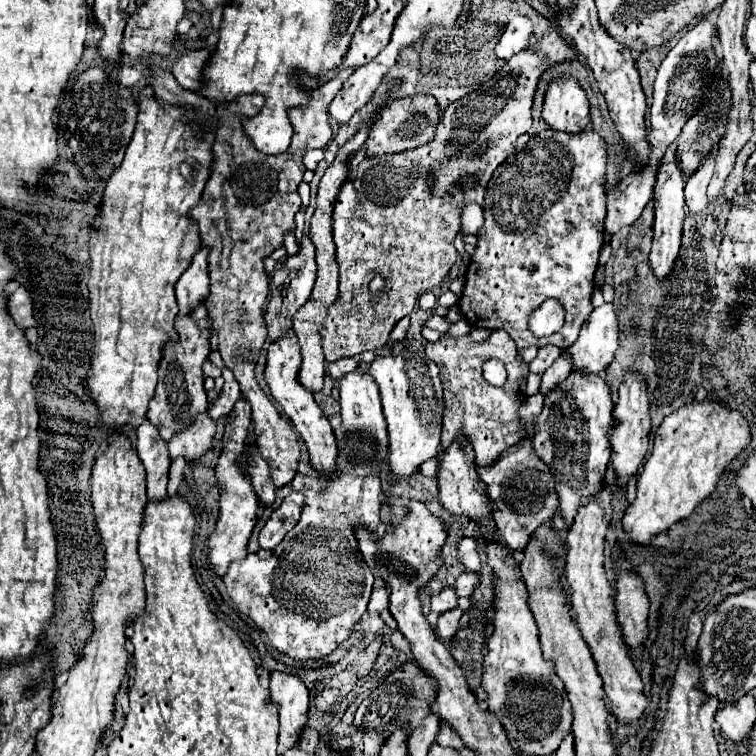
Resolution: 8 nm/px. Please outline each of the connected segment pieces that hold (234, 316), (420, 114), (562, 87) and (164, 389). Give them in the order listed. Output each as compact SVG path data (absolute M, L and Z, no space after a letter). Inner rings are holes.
M152 66L154 80L150 82L154 88L154 96L164 102L188 106L190 118L200 122L218 122L216 142L212 146L214 164L210 178L206 182L202 202L204 206L196 206L190 210L190 216L200 224L202 242L210 248L208 270L210 270L210 296L206 298L206 308L212 318L212 326L218 332L218 350L222 354L224 364L234 372L234 378L240 384L242 394L252 404L252 420L254 432L258 438L258 448L270 466L270 476L276 486L290 484L298 458L298 434L286 422L268 396L262 392L258 382L254 380L254 366L258 362L262 344L266 340L266 326L262 322L264 302L268 290L268 274L264 270L262 260L270 256L270 252L282 246L282 238L288 230L294 230L294 214L300 210L298 184L304 176L304 154L312 148L326 148L332 140L332 128L328 122L328 104L334 100L342 82L354 72L344 70L338 78L326 82L318 90L310 92L310 100L306 106L296 106L288 110L290 124L294 128L292 144L286 152L270 156L254 148L248 140L242 120L256 116L266 98L262 94L246 94L226 104L216 104L204 98L198 92L184 90L170 72L164 72L158 66ZM214 108L214 116L212 116Z
M416 94L410 98L390 100L386 106L378 110L378 124L374 124L366 140L366 154L372 158L380 154L396 154L410 148L418 148L430 142L430 138L434 138L438 122L440 122L440 110L434 96Z
M560 76L546 86L542 118L550 128L562 132L580 132L588 126L588 98L574 76Z
M192 314L186 316L176 316L174 328L178 332L176 342L168 342L162 348L162 360L158 364L158 384L156 384L156 394L150 400L148 408L148 418L154 426L160 428L162 438L168 442L178 430L186 428L192 420L194 414L202 412L208 408L208 398L204 390L204 374L202 374L202 364L210 354L210 340L208 340L208 328L200 330Z

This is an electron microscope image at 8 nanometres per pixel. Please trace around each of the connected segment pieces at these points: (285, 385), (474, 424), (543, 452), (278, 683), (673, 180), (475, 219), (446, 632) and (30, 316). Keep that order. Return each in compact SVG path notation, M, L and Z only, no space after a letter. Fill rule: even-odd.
M290 334L290 338L278 338L278 342L274 342L274 346L270 346L270 350L268 350L268 362L266 362L266 374L264 376L266 376L266 382L270 386L272 396L282 406L284 414L290 418L290 422L294 424L294 428L298 430L298 434L306 442L312 466L320 474L328 476L328 474L334 474L338 470L338 466L336 466L336 456L338 456L336 438L334 438L334 432L330 428L330 422L326 420L324 412L316 404L312 392L300 384L300 380L298 380L300 366L302 366L300 346L298 346L296 336Z
M493 330L488 340L476 342L470 334L454 338L442 334L436 342L426 342L426 354L440 368L440 378L444 386L444 426L442 426L442 448L448 446L458 434L466 434L472 440L476 464L492 464L502 450L520 442L524 438L524 426L518 416L518 408L528 398L526 378L528 364L516 360L518 348L504 330ZM490 358L500 360L508 370L508 380L502 388L488 384L482 376L482 364Z
M570 372L554 390L546 394L544 408L534 424L534 450L554 474L560 512L570 526L576 510L600 492L606 466L610 462L610 430L614 428L614 400L610 384L588 372Z
M272 672L270 676L270 698L280 704L280 736L278 752L294 746L306 724L310 690L296 674Z
M670 144L666 148L664 158L660 160L660 166L656 170L656 184L654 184L654 206L656 206L656 220L654 220L654 240L650 250L650 266L658 280L664 280L672 270L674 258L680 248L680 236L682 236L682 220L686 216L684 206L684 172L680 168L678 156L676 156L676 144Z
M470 204L462 210L462 230L456 236L456 248L460 258L464 260L464 264L470 262L470 254L466 254L464 250L464 238L470 234L478 234L478 230L484 226L484 210L478 204Z
M454 608L454 610L450 610L450 612L444 612L444 614L438 618L438 624L436 624L436 628L434 628L436 638L442 640L442 642L450 640L450 638L458 632L458 628L460 628L460 618L462 618L462 616L464 616L464 612L462 612L460 608Z
M18 286L18 290L8 296L8 306L10 306L10 314L14 316L18 326L22 326L22 328L34 326L34 322L36 322L34 320L34 300L26 286Z

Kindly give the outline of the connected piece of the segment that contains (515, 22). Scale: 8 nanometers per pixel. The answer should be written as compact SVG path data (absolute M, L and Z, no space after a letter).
M524 14L514 16L506 24L506 28L504 28L504 32L502 32L500 40L498 40L498 46L494 48L496 56L502 58L502 60L512 58L514 54L518 54L520 50L524 50L528 46L528 40L530 40L532 34L534 34L532 20L528 16L524 16Z

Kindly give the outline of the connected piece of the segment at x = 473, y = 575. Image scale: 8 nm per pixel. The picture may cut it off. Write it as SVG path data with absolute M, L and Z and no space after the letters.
M464 572L456 578L456 594L458 596L472 596L480 584L480 572Z

